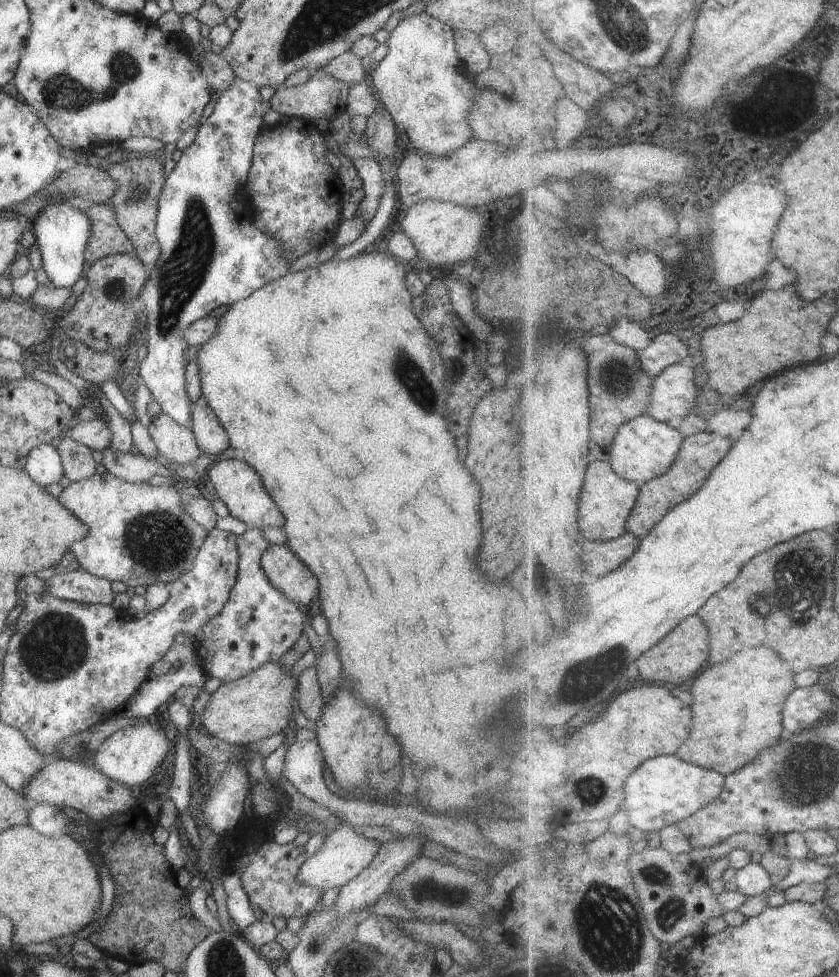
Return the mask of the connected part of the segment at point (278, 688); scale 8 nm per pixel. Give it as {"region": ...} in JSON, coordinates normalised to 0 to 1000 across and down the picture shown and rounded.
{"region":[[[330,679],[313,680],[288,694],[265,699],[250,710],[244,725],[237,732],[240,745],[254,755],[284,765],[299,759],[311,759],[325,751],[335,750],[347,732],[352,701],[347,684],[335,684]]]}

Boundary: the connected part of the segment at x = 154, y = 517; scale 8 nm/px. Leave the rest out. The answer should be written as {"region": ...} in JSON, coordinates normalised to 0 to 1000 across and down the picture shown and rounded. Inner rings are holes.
{"region":[[[111,485],[111,487],[104,489],[103,491],[97,491],[94,493],[83,494],[80,499],[75,499],[73,502],[70,508],[68,509],[68,514],[77,520],[77,522],[82,522],[97,536],[101,536],[104,538],[104,547],[99,549],[95,553],[82,557],[82,564],[87,567],[91,575],[94,579],[95,584],[104,585],[105,588],[112,589],[113,591],[128,594],[130,597],[135,595],[142,595],[149,598],[150,600],[179,600],[182,596],[192,596],[192,598],[199,599],[204,594],[211,594],[216,588],[221,588],[223,585],[223,581],[228,579],[228,575],[230,575],[230,569],[232,569],[232,565],[235,565],[235,561],[237,561],[237,557],[242,555],[246,551],[246,544],[231,534],[221,524],[218,524],[216,512],[219,512],[222,509],[218,507],[213,507],[213,504],[209,502],[209,499],[204,498],[204,494],[197,494],[192,497],[180,498],[175,493],[159,493],[159,495],[154,495],[154,493],[147,493],[147,491],[142,491],[142,489],[137,489],[137,487],[132,487],[132,485]]]}

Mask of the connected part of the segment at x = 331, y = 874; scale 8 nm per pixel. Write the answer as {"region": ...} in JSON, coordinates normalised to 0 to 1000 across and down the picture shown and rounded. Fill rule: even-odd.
{"region":[[[414,841],[406,842],[387,856],[380,870],[356,886],[356,890],[352,895],[352,903],[378,909],[383,913],[404,909],[416,903],[418,899],[423,899],[435,886],[442,883],[442,878],[447,876],[449,868],[452,868],[451,861],[426,855]]]}

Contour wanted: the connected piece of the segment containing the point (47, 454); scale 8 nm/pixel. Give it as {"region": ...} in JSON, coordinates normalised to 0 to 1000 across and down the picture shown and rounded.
{"region":[[[64,453],[39,456],[32,463],[27,481],[49,498],[69,494],[74,488],[74,479]]]}

